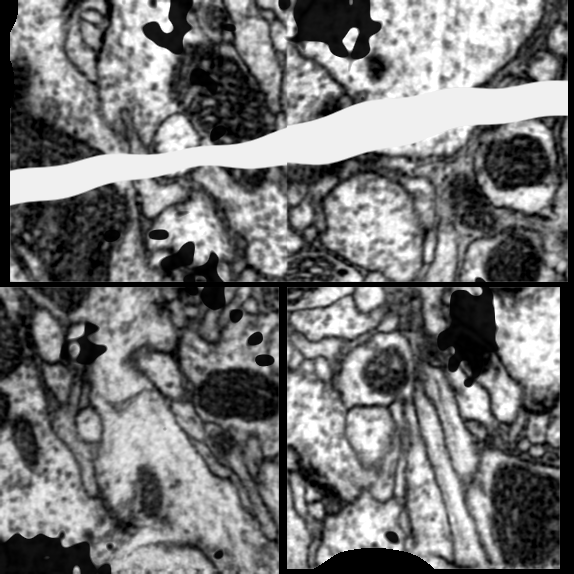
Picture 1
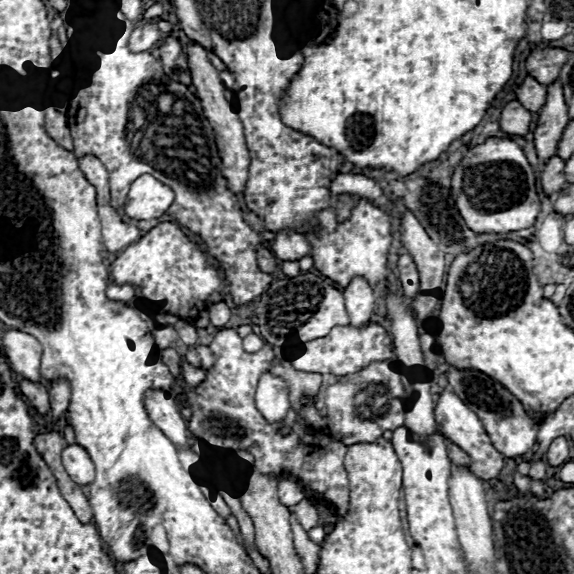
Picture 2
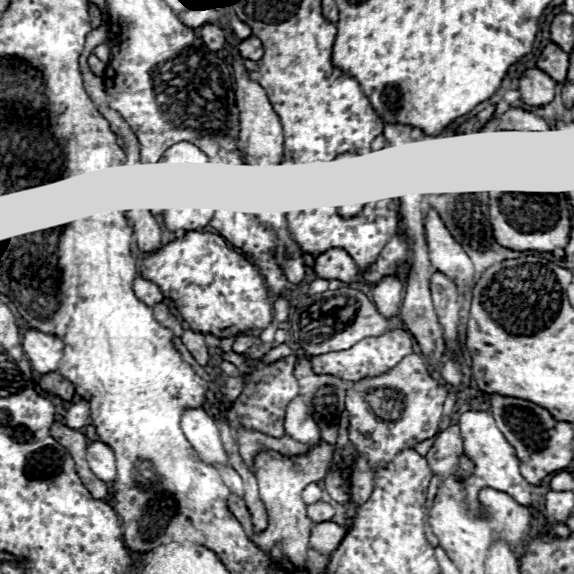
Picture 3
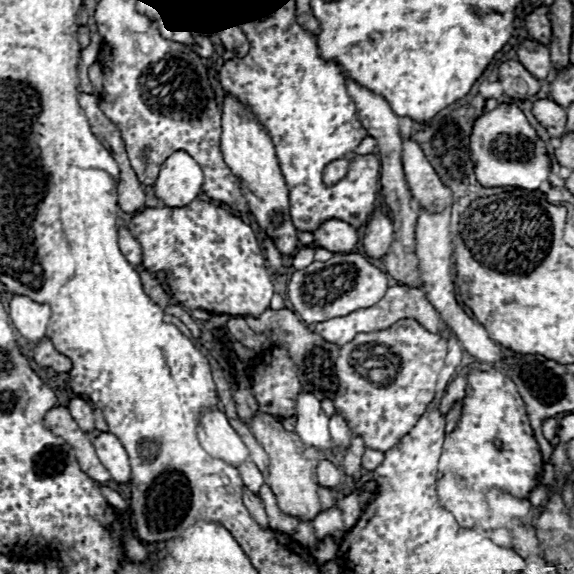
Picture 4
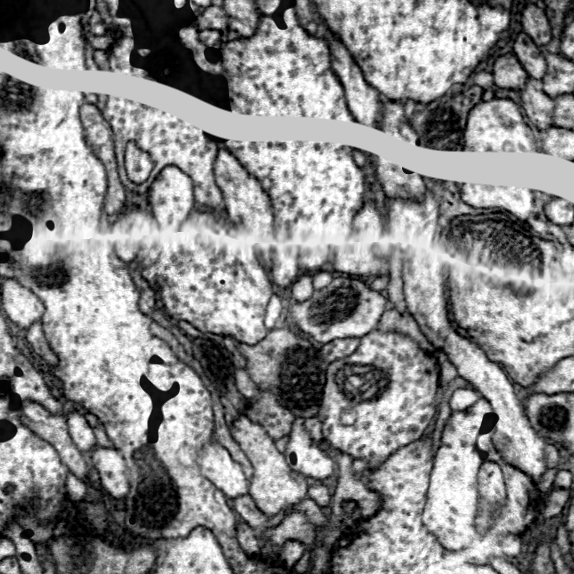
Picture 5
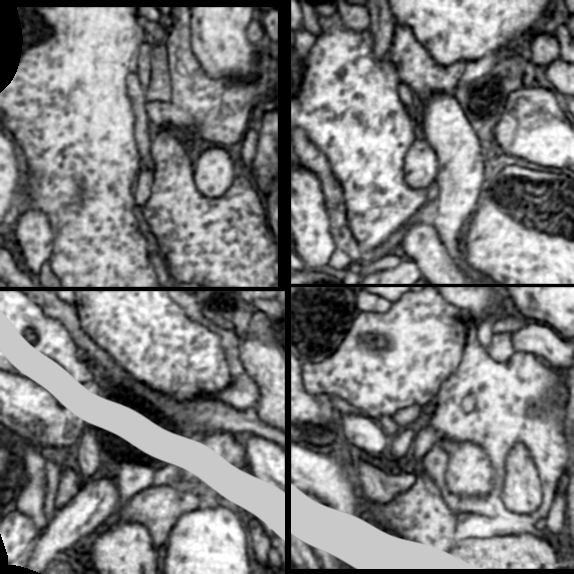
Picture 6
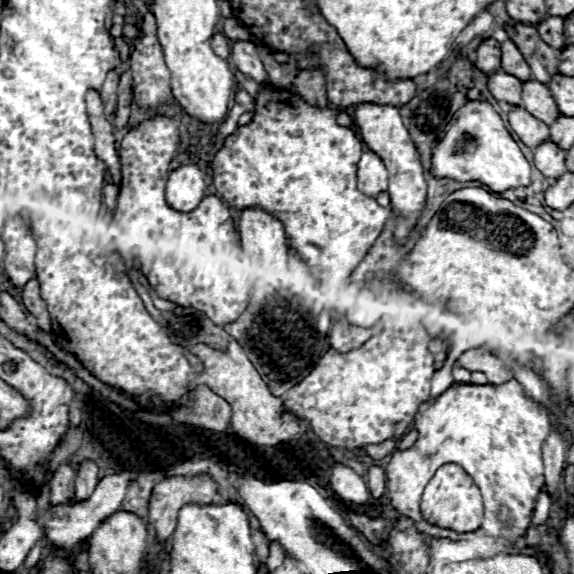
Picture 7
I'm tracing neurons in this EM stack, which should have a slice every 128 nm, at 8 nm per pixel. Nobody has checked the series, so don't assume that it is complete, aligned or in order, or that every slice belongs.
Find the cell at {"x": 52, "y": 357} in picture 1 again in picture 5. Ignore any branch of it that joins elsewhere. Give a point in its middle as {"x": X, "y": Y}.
{"x": 22, "y": 306}

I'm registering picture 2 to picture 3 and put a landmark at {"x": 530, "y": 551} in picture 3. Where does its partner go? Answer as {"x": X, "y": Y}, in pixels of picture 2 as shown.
{"x": 510, "y": 529}

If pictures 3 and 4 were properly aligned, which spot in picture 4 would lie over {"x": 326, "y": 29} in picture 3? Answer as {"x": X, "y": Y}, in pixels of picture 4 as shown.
{"x": 308, "y": 31}

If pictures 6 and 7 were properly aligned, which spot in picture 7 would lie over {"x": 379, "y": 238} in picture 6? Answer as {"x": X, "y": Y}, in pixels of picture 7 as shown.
{"x": 334, "y": 260}

